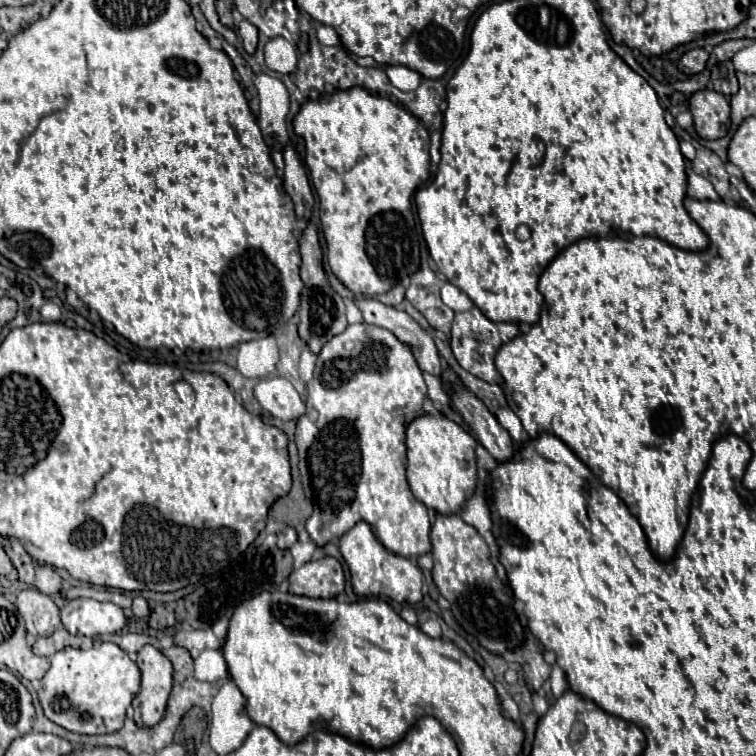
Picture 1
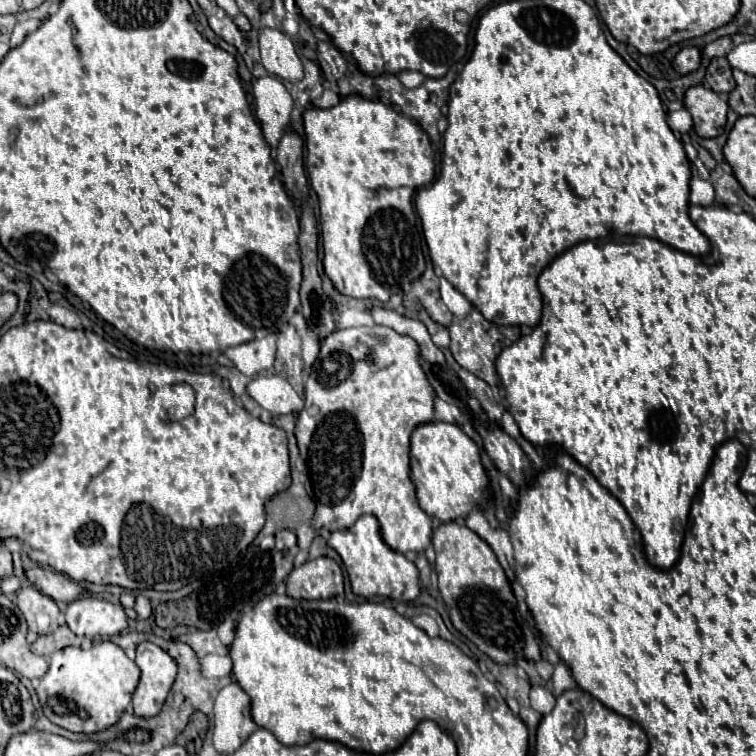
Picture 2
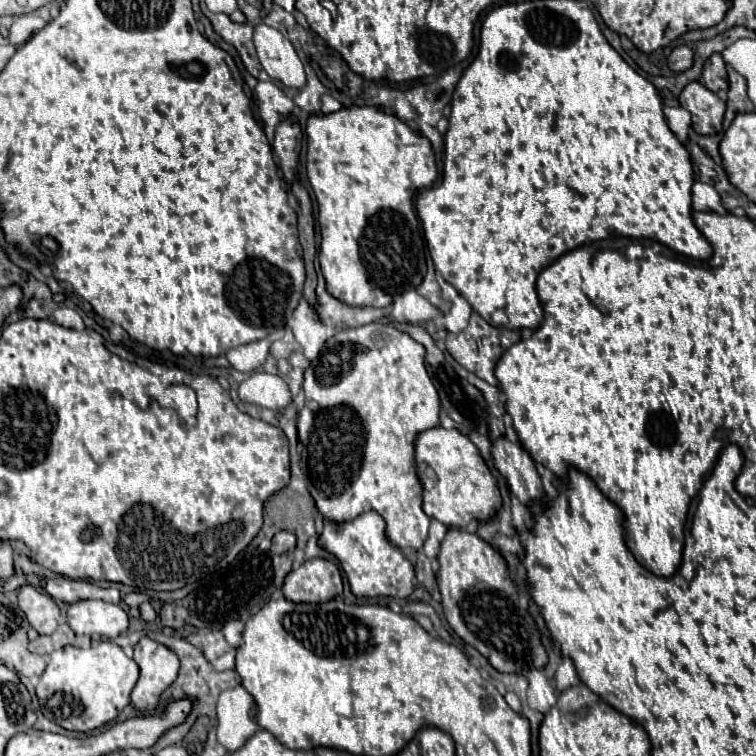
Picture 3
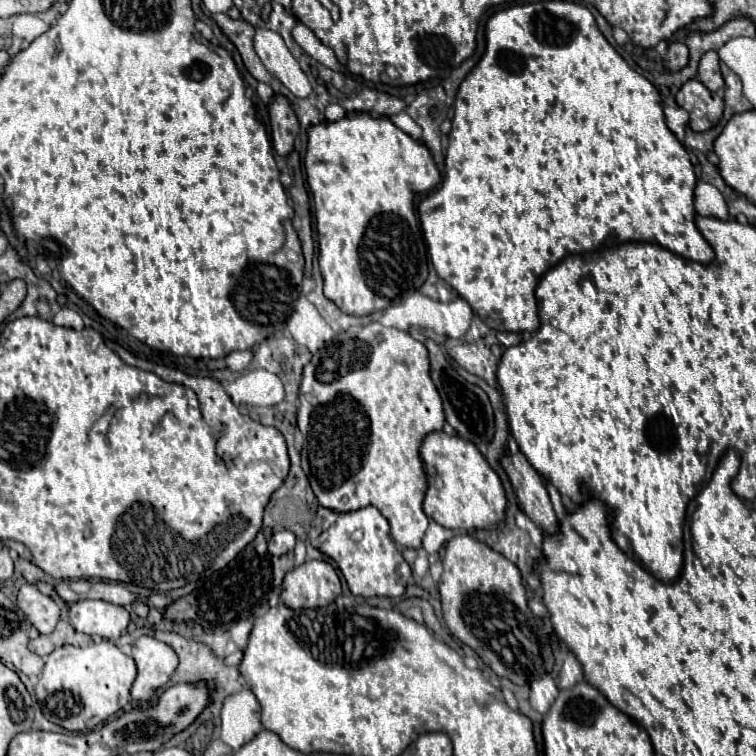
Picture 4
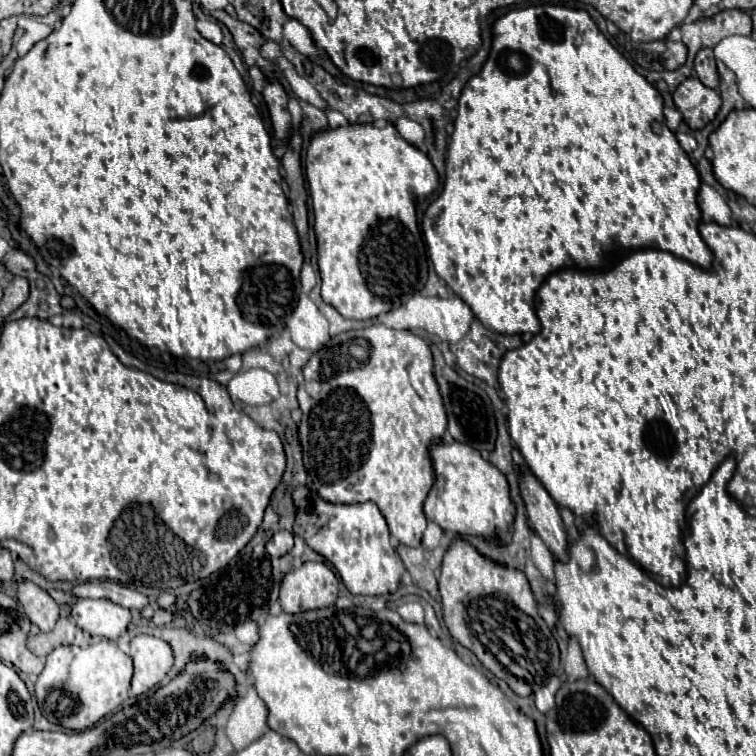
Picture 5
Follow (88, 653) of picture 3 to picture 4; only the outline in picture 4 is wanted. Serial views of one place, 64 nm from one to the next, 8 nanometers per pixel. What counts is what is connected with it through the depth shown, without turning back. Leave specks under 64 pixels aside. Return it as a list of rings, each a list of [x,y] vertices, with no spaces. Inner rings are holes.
[[[102,640],[88,648],[60,646],[48,654],[46,666],[34,686],[42,714],[72,732],[92,730],[108,716],[116,714],[130,700],[130,688],[136,678],[136,664],[116,644]]]

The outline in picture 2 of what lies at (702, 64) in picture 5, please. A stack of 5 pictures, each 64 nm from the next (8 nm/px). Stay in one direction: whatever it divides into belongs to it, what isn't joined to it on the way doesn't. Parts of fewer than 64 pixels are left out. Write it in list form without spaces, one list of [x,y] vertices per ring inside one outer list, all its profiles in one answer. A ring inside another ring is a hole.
[[[714,58],[706,70],[706,86],[714,92],[732,92],[736,86],[732,80],[732,70],[726,58]]]

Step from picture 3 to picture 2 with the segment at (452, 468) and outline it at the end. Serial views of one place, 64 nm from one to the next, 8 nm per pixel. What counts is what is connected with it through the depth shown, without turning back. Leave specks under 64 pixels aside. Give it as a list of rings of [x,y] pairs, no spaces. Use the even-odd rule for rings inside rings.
[[[444,422],[422,424],[412,432],[410,450],[412,482],[422,510],[440,522],[468,518],[470,512],[484,504],[484,490],[490,484],[480,460],[480,448],[470,440],[462,428]]]

